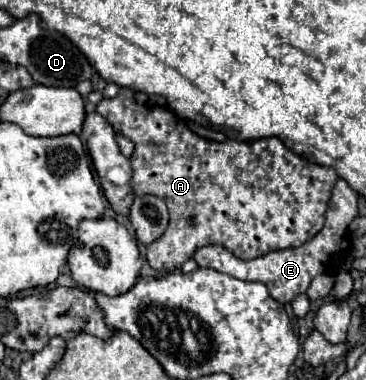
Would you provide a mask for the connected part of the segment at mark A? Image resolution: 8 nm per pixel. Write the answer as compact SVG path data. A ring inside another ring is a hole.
M120 88L116 98L104 98L96 106L96 112L102 114L118 134L126 136L136 146L130 156L134 172L130 186L134 194L154 194L162 198L170 210L170 226L166 234L148 246L146 258L154 270L178 270L182 262L194 256L196 248L208 244L222 244L238 258L254 260L274 250L296 248L322 230L328 200L338 176L332 168L300 158L288 150L280 138L272 136L254 142L212 142L194 134L174 112L160 106L138 104L134 100L134 90L130 88Z

